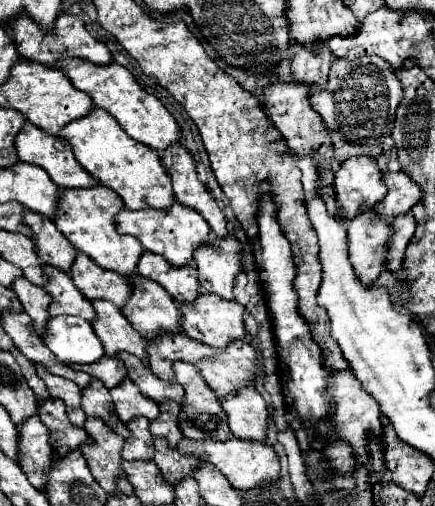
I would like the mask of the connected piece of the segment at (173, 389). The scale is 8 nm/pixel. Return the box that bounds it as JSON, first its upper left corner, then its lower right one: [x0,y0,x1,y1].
[121,352,185,404]

